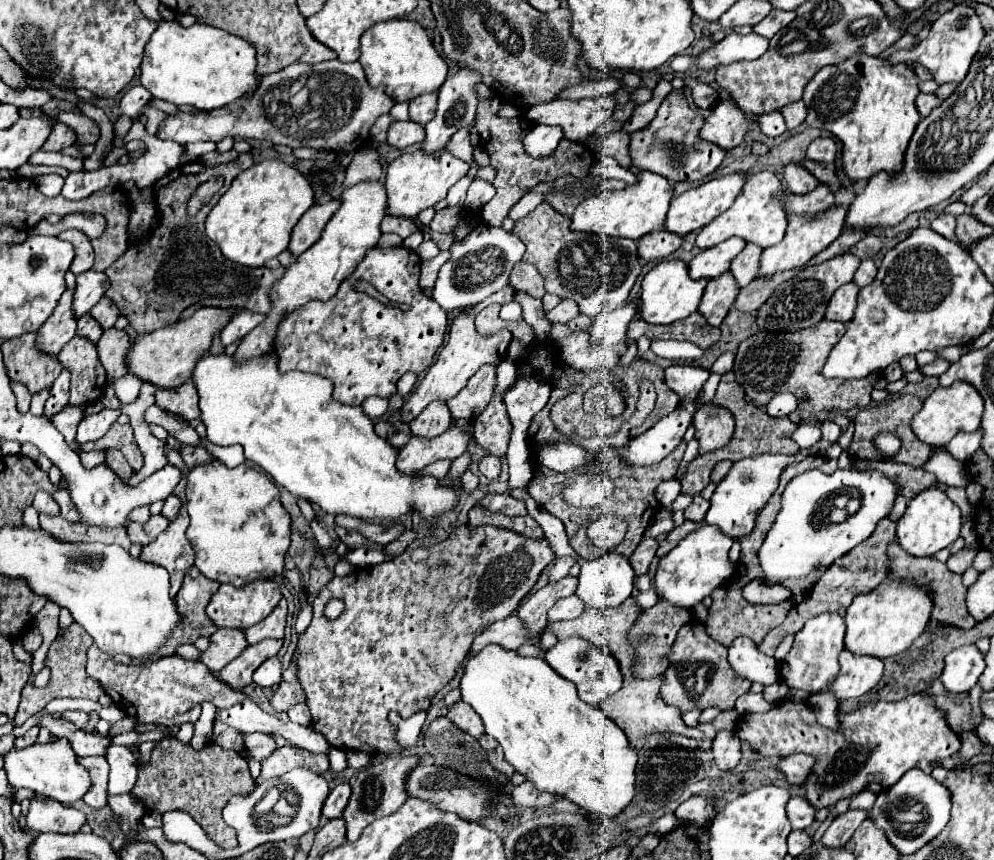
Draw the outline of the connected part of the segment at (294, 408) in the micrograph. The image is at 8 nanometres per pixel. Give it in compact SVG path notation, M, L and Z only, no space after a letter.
M220 354L220 356L202 356L194 368L194 374L192 374L192 382L196 384L196 390L198 390L198 396L200 396L200 420L204 422L206 430L208 430L208 438L212 444L218 444L218 446L232 446L232 444L240 444L244 448L244 456L258 464L260 470L264 470L270 478L274 478L276 484L284 486L288 492L292 492L294 496L304 496L308 498L314 506L322 508L324 512L332 512L332 514L348 514L348 516L356 516L356 518L366 518L366 520L386 520L386 522L394 522L398 520L402 514L406 514L408 510L412 510L412 506L416 506L424 518L432 516L432 514L440 514L440 512L446 512L450 508L456 506L458 502L458 494L452 490L452 488L444 488L438 484L436 478L432 476L424 476L420 480L416 480L416 476L410 476L406 478L404 474L398 474L396 470L396 448L392 448L384 438L380 438L376 432L374 432L374 424L372 420L364 414L364 410L360 406L348 406L348 404L340 404L332 398L332 390L334 390L334 384L322 376L316 376L316 374L302 374L302 372L286 372L282 374L278 370L278 358L272 354L272 356L258 356L258 358L252 358L252 360L244 360L240 364L234 362L232 356L226 356L226 354Z

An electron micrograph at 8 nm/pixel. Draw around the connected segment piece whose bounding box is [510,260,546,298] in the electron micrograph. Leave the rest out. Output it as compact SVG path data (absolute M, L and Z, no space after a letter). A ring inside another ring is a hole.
M522 260L512 268L512 274L510 274L510 284L518 284L518 282L528 282L528 286L534 286L536 298L542 298L546 294L544 278L540 276L540 272L532 264L526 264Z

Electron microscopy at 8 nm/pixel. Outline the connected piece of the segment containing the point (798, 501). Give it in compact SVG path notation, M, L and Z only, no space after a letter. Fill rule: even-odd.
M810 470L794 478L782 496L782 510L766 536L760 548L760 566L766 574L766 584L778 584L782 578L788 576L806 576L822 566L830 566L836 558L844 556L848 550L858 546L860 542L868 540L874 532L876 524L886 518L894 506L894 498L898 496L898 486L886 478L878 470L836 470L834 474L824 474L818 470ZM840 488L856 488L860 490L862 506L856 514L848 516L840 524L816 524L814 516L818 512L820 502L828 500Z

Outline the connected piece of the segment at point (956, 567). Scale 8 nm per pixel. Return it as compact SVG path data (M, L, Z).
M972 548L972 550L960 550L960 552L956 552L954 556L948 558L946 566L948 566L950 572L964 574L964 572L972 566L972 560L974 560L976 554L978 554L978 548Z

